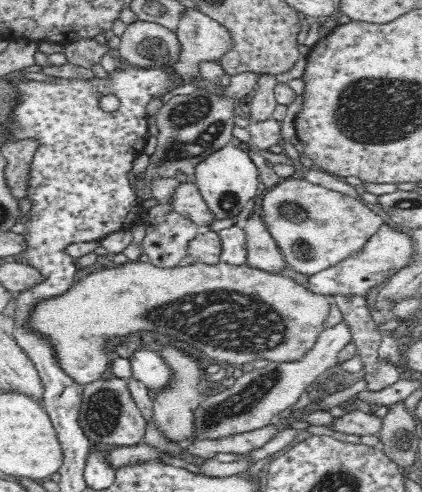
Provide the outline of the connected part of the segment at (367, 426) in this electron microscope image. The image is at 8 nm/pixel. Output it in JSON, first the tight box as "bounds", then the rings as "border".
{"bounds":[331,409,384,436],"border":[[[357,409],[347,410],[341,418],[334,419],[331,429],[344,434],[357,436],[378,435],[383,429],[384,418],[378,415],[366,414]]]}

